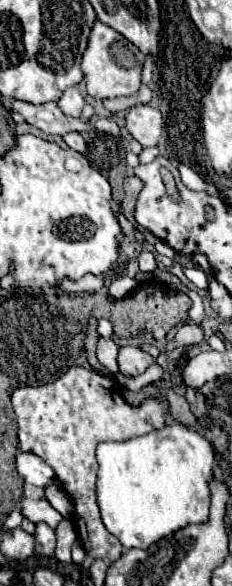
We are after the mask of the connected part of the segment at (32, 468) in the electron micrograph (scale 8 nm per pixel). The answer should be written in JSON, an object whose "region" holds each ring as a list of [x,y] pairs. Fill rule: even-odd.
{"region":[[[25,451],[17,453],[17,471],[23,475],[27,483],[37,485],[37,487],[47,487],[55,483],[53,469],[41,457],[33,453],[25,453]]]}

